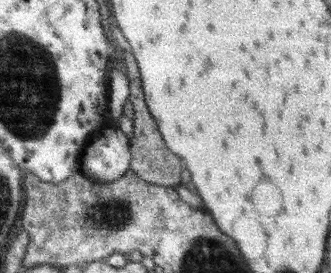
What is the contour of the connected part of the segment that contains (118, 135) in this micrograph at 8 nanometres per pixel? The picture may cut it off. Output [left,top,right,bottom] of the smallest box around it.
[81,126,129,182]

